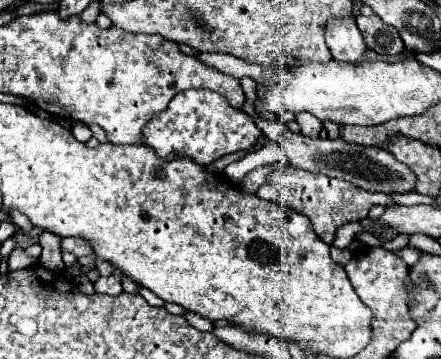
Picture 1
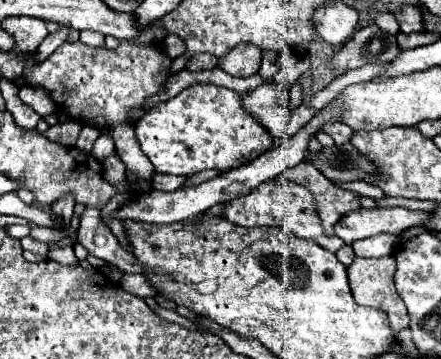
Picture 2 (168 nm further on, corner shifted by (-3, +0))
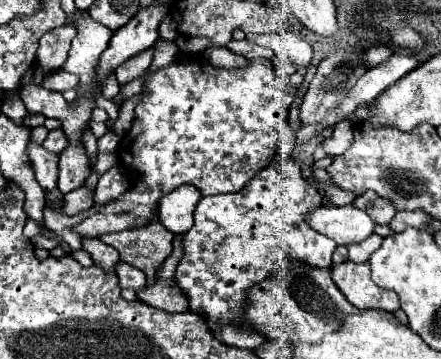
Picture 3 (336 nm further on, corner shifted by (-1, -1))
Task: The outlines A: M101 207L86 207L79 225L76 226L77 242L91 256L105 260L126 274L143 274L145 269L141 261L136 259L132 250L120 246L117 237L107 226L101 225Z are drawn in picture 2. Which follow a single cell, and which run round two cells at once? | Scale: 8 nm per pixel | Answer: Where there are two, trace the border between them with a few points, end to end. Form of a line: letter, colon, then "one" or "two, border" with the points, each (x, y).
A: one

